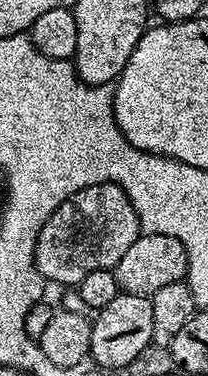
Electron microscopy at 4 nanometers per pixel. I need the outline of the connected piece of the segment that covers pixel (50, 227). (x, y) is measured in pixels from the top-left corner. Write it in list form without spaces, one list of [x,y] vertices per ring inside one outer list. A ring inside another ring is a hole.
[[[114,183],[94,185],[74,193],[48,219],[37,239],[35,262],[39,267],[39,274],[48,282],[56,281],[59,285],[67,285],[63,287],[78,287],[81,279],[89,275],[89,271],[114,269],[117,263],[121,263],[125,251],[133,247],[139,236],[141,236],[139,216],[127,192]]]

